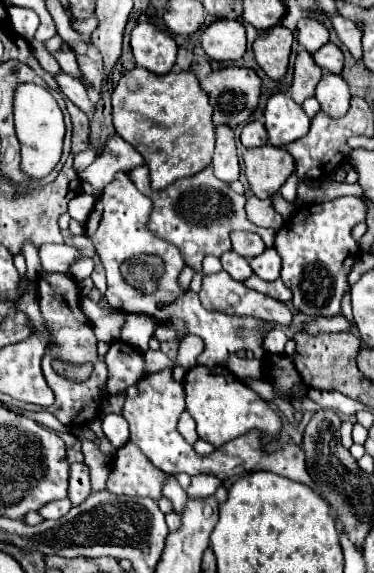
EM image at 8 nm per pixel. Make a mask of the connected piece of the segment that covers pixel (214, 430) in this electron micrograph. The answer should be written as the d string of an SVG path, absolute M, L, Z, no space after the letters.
M196 365L188 369L182 387L186 393L186 411L196 421L198 437L212 443L214 447L224 445L224 441L232 441L232 437L240 437L240 433L246 433L252 427L264 429L264 433L268 433L272 441L278 437L280 431L278 413L264 399L260 399L248 385L232 377L232 373L224 365L216 367Z

